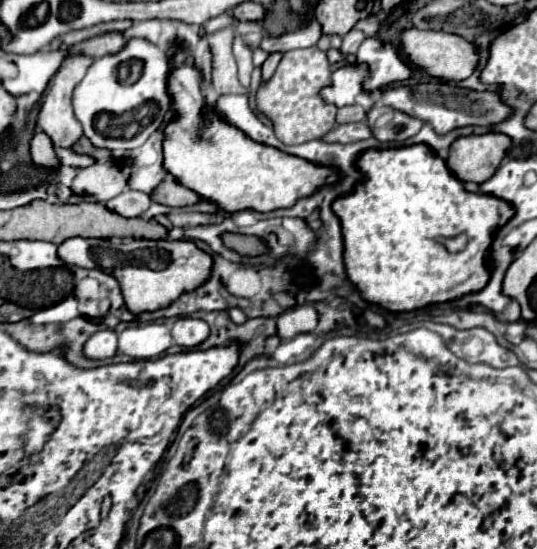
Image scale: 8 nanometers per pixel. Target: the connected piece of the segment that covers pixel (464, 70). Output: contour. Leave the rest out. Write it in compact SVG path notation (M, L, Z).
M409 27L401 31L399 39L401 39L401 49L405 51L405 55L429 77L457 83L467 79L477 67L477 59L479 59L477 49L473 47L473 43L469 43L467 39L459 35L449 35L443 31L419 31L415 27Z

